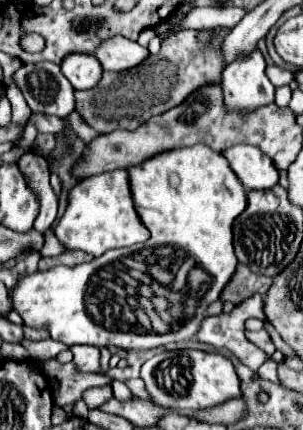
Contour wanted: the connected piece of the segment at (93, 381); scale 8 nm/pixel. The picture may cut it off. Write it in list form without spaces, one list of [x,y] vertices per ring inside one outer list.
[[[55,359],[43,363],[43,373],[59,381],[59,389],[53,391],[55,403],[65,407],[67,403],[77,403],[85,389],[111,384],[113,379],[99,373],[79,373],[73,363],[57,363]]]

